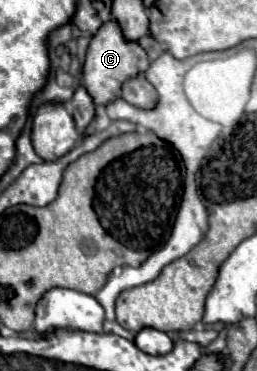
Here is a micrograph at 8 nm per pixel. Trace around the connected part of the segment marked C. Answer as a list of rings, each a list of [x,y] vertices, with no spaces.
[[[107,21],[99,27],[99,31],[93,35],[89,43],[87,61],[83,67],[83,85],[97,105],[107,105],[107,101],[113,101],[119,95],[121,83],[125,79],[145,73],[147,67],[149,67],[147,51],[137,41],[127,39],[117,21]]]

